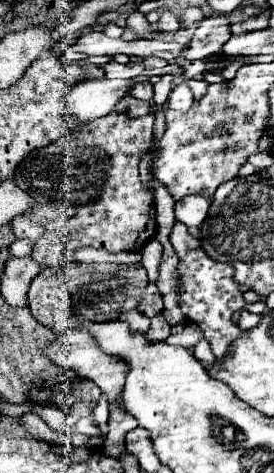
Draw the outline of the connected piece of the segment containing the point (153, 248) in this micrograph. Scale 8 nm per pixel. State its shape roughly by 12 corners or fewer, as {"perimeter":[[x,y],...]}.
{"perimeter":[[152,239],[142,249],[142,265],[150,283],[158,281],[162,245]]}

